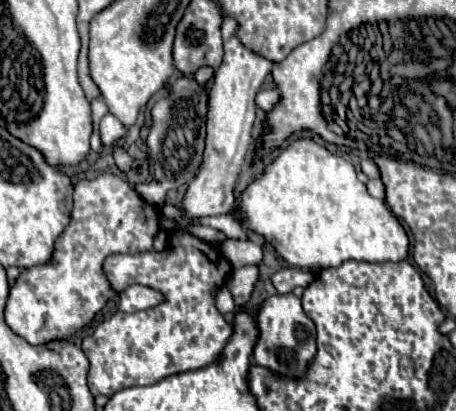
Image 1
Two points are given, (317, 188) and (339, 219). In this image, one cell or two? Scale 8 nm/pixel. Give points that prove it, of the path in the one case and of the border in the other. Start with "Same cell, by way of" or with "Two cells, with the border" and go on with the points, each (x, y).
Same cell, by way of (326, 203)

